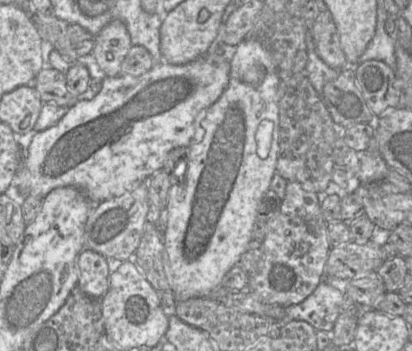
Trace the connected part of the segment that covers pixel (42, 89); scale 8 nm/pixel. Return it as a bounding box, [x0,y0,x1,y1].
[34,65,79,107]

